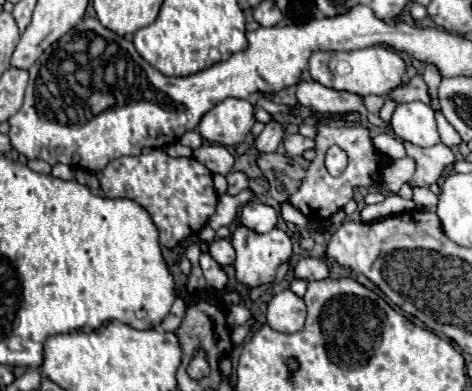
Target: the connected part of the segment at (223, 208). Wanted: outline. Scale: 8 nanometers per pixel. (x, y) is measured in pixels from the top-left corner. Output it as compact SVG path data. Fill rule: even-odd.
M241 191L239 195L221 195L219 197L219 205L217 205L217 211L211 215L209 219L209 225L217 231L219 227L223 225L231 225L233 219L237 217L237 207L239 205L245 205L249 199L253 199L253 191Z

